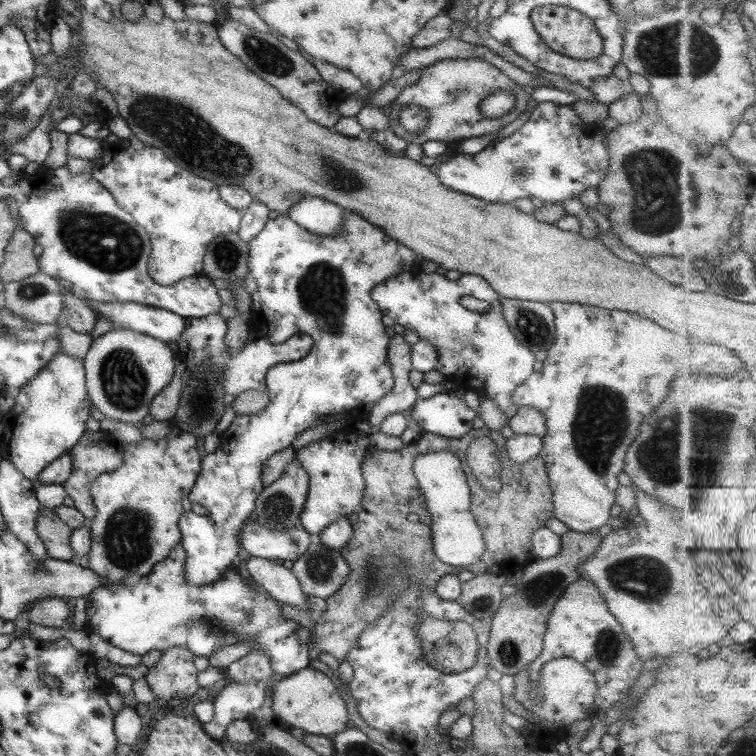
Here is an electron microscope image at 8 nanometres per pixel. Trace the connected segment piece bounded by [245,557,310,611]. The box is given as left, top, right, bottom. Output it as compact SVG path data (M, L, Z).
M250 557L245 560L245 564L255 584L268 592L272 599L289 604L297 610L310 610L305 603L306 594L303 594L299 581L290 570L265 558Z

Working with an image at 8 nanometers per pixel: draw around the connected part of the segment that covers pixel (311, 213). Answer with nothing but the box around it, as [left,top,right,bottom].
[287,196,344,237]

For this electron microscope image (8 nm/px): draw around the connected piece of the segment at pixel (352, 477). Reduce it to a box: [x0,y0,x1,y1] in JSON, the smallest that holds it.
[294,429,369,535]

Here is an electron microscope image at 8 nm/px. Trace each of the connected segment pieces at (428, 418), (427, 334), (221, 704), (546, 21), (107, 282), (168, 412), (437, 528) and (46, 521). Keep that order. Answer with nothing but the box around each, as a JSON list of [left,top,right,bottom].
[[410,392,476,438],[370,271,534,419],[203,674,276,741],[530,4,603,60],[9,165,222,318],[149,358,186,421],[411,452,485,568],[35,509,73,561]]

